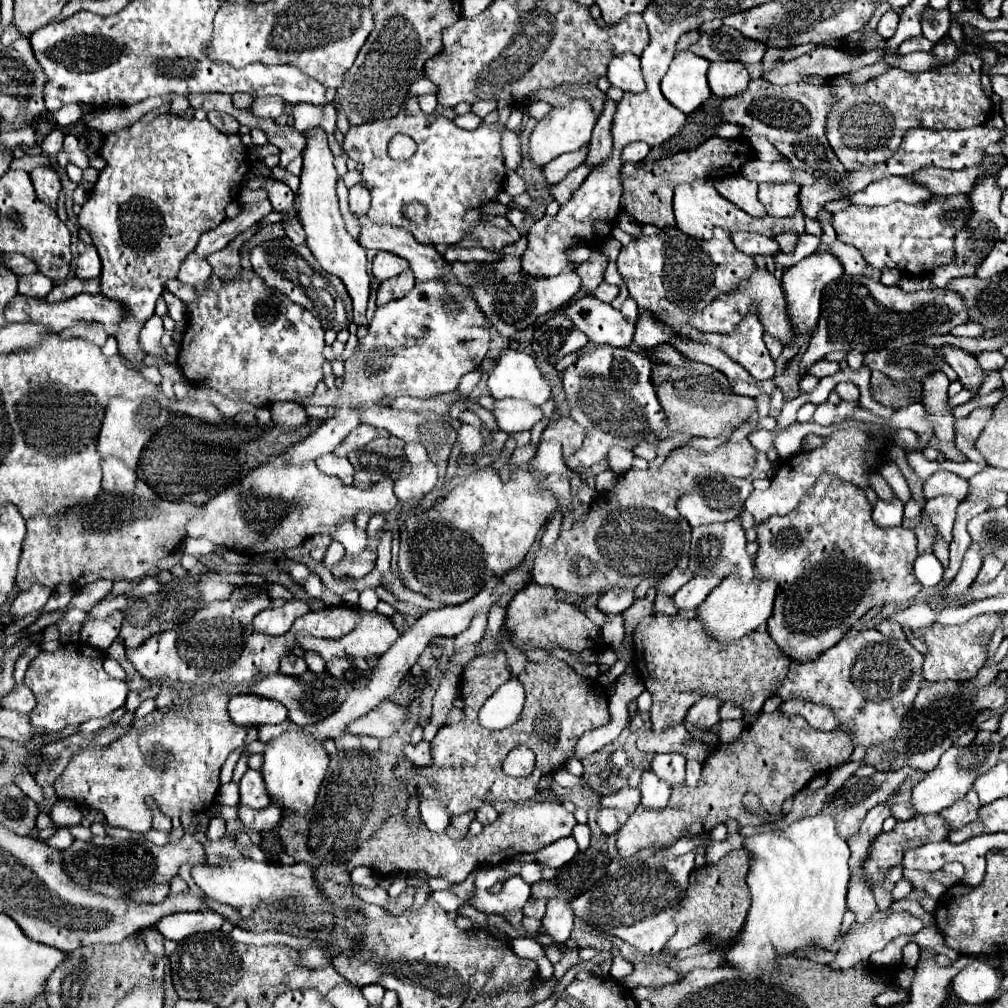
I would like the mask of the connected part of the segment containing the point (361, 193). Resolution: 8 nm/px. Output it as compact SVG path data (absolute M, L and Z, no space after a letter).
M354 185L349 188L348 201L350 212L360 215L367 213L370 208L371 196L362 185Z

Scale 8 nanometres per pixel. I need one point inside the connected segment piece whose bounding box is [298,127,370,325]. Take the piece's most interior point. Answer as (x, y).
(338, 252)

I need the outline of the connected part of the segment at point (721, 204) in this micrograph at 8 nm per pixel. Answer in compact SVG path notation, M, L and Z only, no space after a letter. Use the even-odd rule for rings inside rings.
M698 179L696 183L680 183L680 185L674 189L674 215L678 217L678 219L676 219L676 225L678 225L686 235L692 235L692 237L696 237L696 239L710 239L714 227L722 227L724 231L772 231L772 235L778 235L778 233L782 233L782 231L786 231L786 229L798 231L800 235L804 233L804 213L800 211L800 207L796 209L796 215L792 215L792 219L776 219L776 217L754 219L754 217L750 217L748 213L744 213L742 209L738 209L734 203L730 203L728 199L724 199L724 197L714 189L714 183L712 183L710 179Z

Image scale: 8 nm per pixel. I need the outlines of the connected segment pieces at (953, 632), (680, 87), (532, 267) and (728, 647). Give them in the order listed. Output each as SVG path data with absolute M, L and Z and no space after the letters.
M990 613L990 615L978 615L978 617L972 617L970 621L962 623L962 625L956 625L956 627L950 627L950 625L940 625L940 623L934 623L932 627L928 627L922 635L922 641L926 643L926 653L924 653L924 665L922 665L922 677L926 681L970 681L978 675L978 671L986 665L988 661L988 645L982 641L982 637L986 635L986 639L992 639L994 631L1002 627L1002 613Z
M682 51L676 53L668 73L662 79L664 97L686 115L710 97L710 87L706 81L708 65L710 61L704 57Z
M612 147L612 155L604 161L604 167L596 167L590 171L586 181L574 191L572 199L564 203L556 217L544 215L530 227L528 233L528 251L522 255L522 269L534 277L552 277L558 275L564 267L570 265L564 251L568 247L586 245L586 247L600 247L604 239L610 235L612 225L616 223L620 211L620 195L622 195L622 159L620 151Z
M648 615L644 617L634 633L634 667L640 673L646 691L652 693L652 711L650 711L650 721L654 731L662 731L666 727L672 727L676 723L682 723L688 709L700 701L704 695L718 695L724 701L732 699L736 701L744 711L760 713L762 705L768 697L772 697L778 689L778 685L784 681L784 673L788 673L790 667L790 657L780 651L780 647L772 641L768 633L750 633L748 637L736 641L736 643L720 643L712 639L706 631L704 625L698 619L684 619L680 615Z

